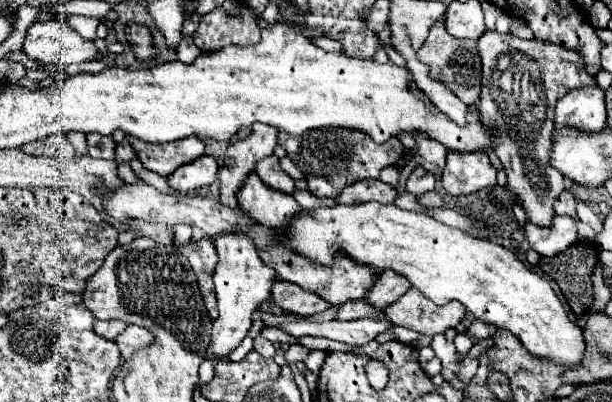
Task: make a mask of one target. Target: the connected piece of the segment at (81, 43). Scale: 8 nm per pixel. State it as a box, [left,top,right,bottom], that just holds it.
[22,19,98,65]

